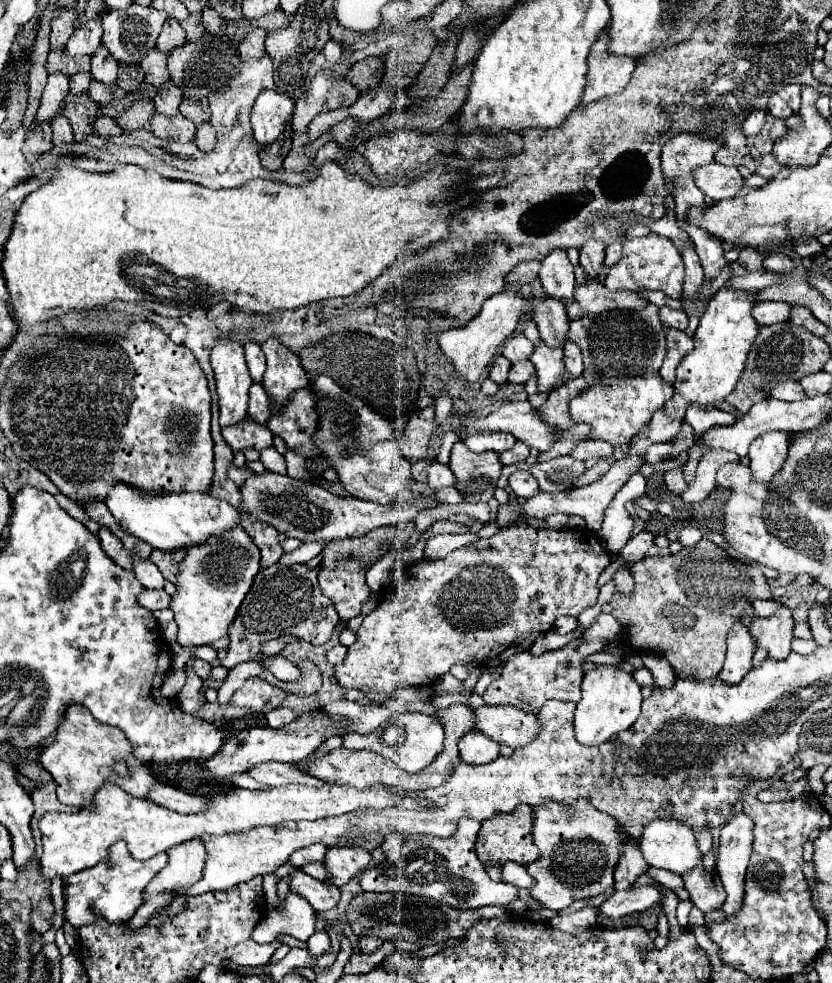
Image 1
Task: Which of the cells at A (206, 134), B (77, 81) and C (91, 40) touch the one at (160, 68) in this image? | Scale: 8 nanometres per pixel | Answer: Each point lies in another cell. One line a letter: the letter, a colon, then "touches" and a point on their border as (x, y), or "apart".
A: apart
B: apart
C: apart

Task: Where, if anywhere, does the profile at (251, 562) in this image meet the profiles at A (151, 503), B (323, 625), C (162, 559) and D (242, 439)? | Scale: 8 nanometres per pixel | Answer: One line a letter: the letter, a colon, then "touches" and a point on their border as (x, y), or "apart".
A: touches (204, 540)
B: touches (241, 601)
C: touches (176, 574)
D: apart

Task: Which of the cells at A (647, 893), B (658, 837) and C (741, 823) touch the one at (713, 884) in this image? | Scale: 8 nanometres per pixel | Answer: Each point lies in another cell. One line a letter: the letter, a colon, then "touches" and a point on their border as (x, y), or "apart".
A: apart
B: touches (691, 869)
C: touches (722, 885)

